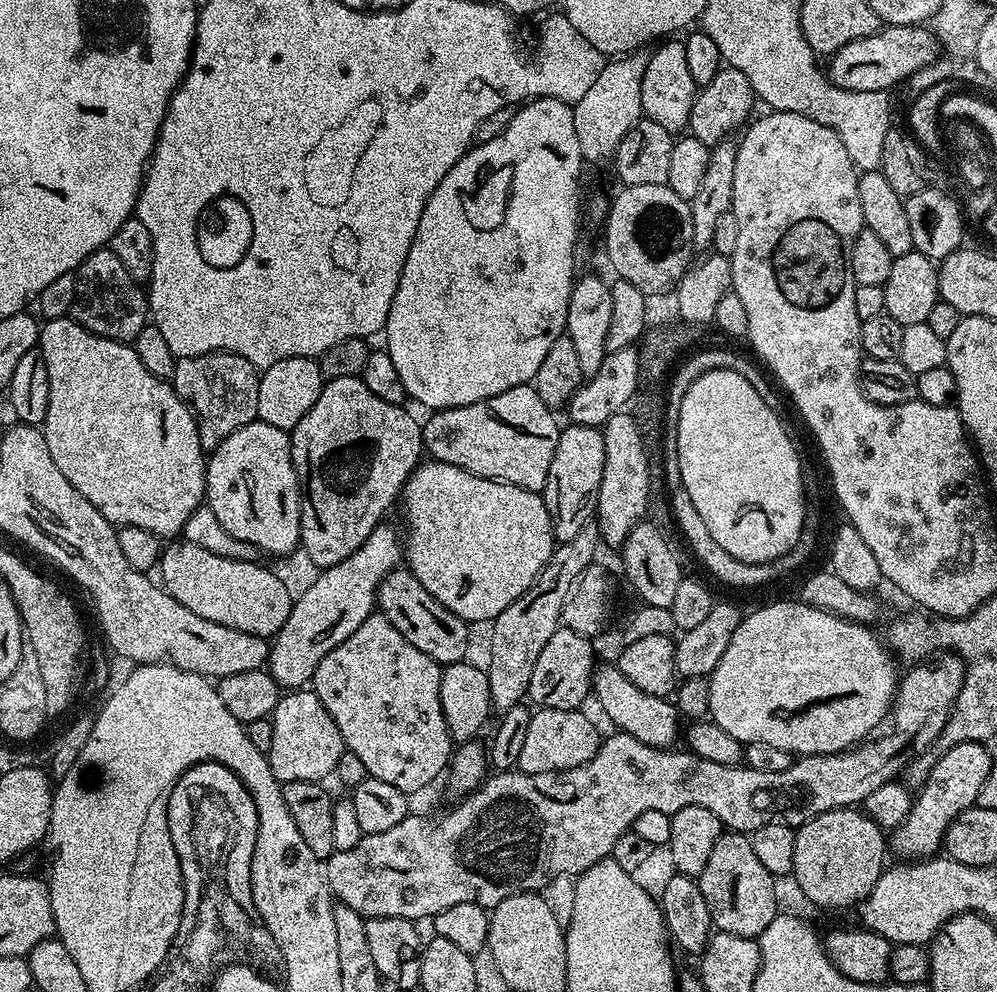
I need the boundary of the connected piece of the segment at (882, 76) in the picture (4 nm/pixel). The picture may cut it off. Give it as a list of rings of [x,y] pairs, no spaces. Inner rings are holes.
[[[893,24],[881,27],[879,32],[866,38],[858,38],[842,46],[842,50],[832,53],[832,65],[827,65],[826,72],[832,83],[851,92],[888,92],[899,80],[908,80],[915,72],[930,67],[936,60],[936,50],[938,51],[938,40],[931,27],[919,24]]]

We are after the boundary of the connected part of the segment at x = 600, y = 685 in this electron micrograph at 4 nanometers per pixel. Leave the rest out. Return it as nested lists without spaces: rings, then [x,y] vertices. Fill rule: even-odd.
[[[615,663],[603,664],[593,673],[591,695],[594,700],[596,696],[613,729],[630,734],[630,738],[638,738],[638,742],[646,742],[646,746],[671,749],[675,745],[672,743],[682,736],[682,717],[676,711],[675,703],[662,696],[646,694],[646,690],[638,690],[638,686],[634,686],[634,682],[630,682]]]

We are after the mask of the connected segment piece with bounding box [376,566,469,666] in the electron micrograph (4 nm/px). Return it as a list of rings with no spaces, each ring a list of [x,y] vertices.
[[[397,566],[386,578],[380,580],[376,591],[376,608],[379,615],[386,617],[390,626],[410,642],[410,646],[418,646],[422,654],[426,654],[434,663],[441,666],[445,664],[456,664],[465,659],[468,652],[468,628],[469,625],[458,614],[446,610],[418,578],[409,572],[407,567]]]

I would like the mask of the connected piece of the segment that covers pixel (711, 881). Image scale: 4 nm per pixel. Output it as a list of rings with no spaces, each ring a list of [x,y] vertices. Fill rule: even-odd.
[[[725,831],[714,842],[714,850],[710,850],[710,859],[706,862],[706,870],[698,877],[702,898],[706,898],[706,906],[710,906],[710,918],[715,931],[726,934],[738,934],[742,938],[757,939],[770,922],[778,914],[776,908],[777,877],[762,866],[762,861],[754,854],[751,839],[745,833]]]

